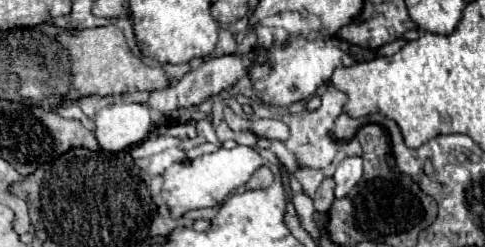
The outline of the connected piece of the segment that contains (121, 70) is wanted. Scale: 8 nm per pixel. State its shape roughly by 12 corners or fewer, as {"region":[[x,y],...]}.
{"region":[[115,25],[63,31],[75,97],[155,91]]}

